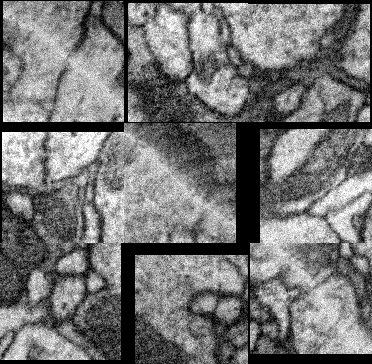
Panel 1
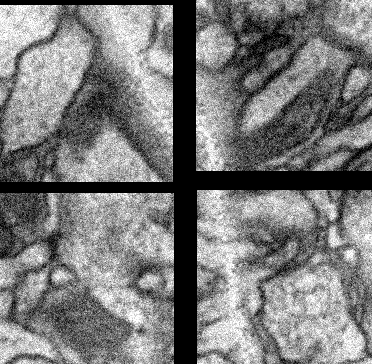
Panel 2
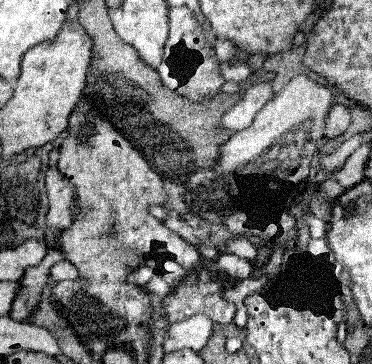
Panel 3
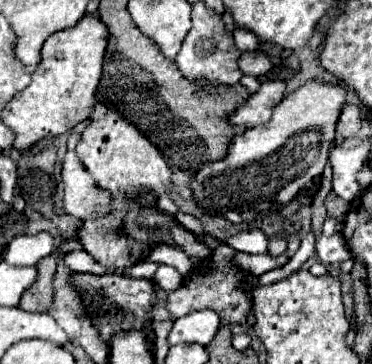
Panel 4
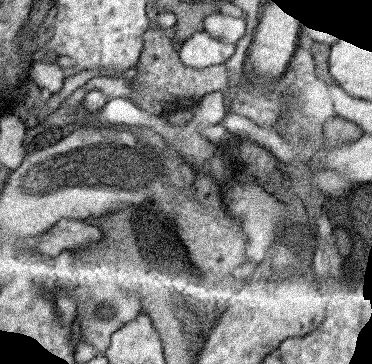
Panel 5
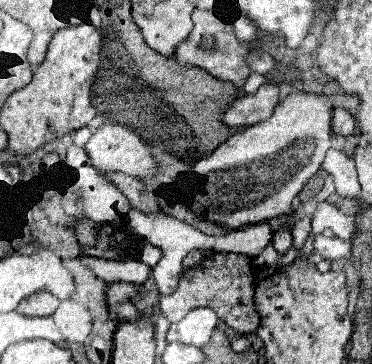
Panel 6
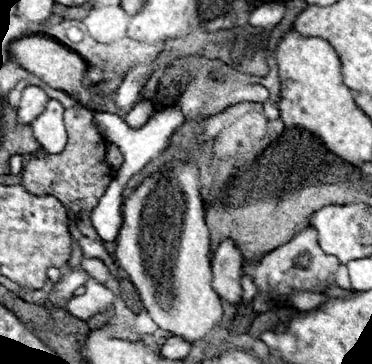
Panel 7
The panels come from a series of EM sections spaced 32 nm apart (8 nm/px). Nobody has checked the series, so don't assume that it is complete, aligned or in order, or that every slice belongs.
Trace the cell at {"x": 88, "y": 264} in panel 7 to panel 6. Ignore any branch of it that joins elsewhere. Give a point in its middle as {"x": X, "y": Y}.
{"x": 302, "y": 229}

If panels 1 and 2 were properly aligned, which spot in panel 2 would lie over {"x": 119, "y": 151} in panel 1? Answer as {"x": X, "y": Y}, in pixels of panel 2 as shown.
{"x": 76, "y": 124}

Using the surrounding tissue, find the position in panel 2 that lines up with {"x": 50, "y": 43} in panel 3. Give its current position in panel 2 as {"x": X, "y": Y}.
{"x": 48, "y": 43}

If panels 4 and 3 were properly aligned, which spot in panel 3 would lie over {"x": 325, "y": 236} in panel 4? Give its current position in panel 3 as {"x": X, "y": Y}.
{"x": 313, "y": 238}

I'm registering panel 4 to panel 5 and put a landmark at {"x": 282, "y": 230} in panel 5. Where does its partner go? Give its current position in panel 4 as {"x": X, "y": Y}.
{"x": 58, "y": 188}

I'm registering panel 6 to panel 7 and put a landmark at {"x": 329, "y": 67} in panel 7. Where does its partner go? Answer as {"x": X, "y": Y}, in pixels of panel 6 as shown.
{"x": 22, "y": 100}

